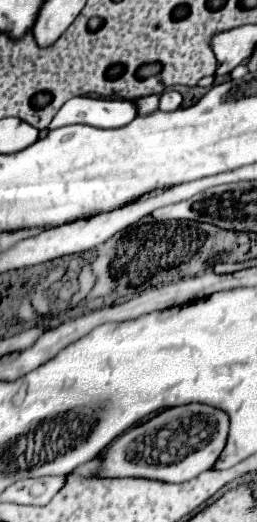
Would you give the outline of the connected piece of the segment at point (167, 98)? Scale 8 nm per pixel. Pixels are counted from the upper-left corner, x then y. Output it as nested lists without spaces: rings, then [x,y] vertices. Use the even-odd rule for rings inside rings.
[[[165,91],[159,99],[159,109],[163,111],[175,111],[181,107],[181,95],[177,91]]]

